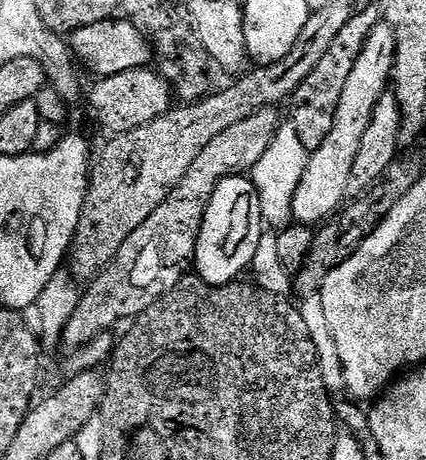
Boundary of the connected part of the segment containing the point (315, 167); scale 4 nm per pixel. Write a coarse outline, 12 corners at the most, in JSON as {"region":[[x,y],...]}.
{"region":[[375,26],[343,87],[323,147],[310,152],[293,221],[320,226],[342,208],[351,167],[396,46]]}

